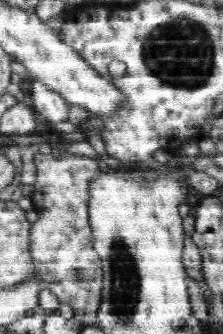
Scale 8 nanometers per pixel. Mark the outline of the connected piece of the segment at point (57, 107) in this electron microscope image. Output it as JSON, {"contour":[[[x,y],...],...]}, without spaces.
{"contour":[[[35,80],[32,85],[26,86],[28,101],[34,111],[39,111],[51,123],[68,121],[66,99],[44,83]]]}

